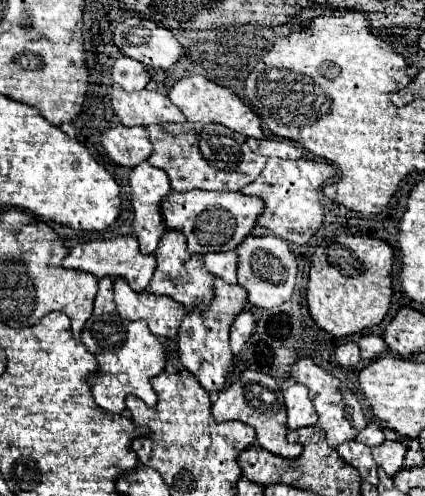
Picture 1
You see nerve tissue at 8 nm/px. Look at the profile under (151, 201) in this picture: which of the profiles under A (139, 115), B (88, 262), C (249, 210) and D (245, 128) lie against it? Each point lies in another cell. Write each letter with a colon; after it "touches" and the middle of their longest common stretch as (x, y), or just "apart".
A: apart
B: touches (139, 247)
C: touches (161, 211)
D: apart

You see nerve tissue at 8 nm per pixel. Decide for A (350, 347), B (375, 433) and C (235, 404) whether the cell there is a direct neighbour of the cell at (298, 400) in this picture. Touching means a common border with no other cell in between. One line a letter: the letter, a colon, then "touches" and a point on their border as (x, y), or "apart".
A: apart
B: apart
C: touches (285, 408)

